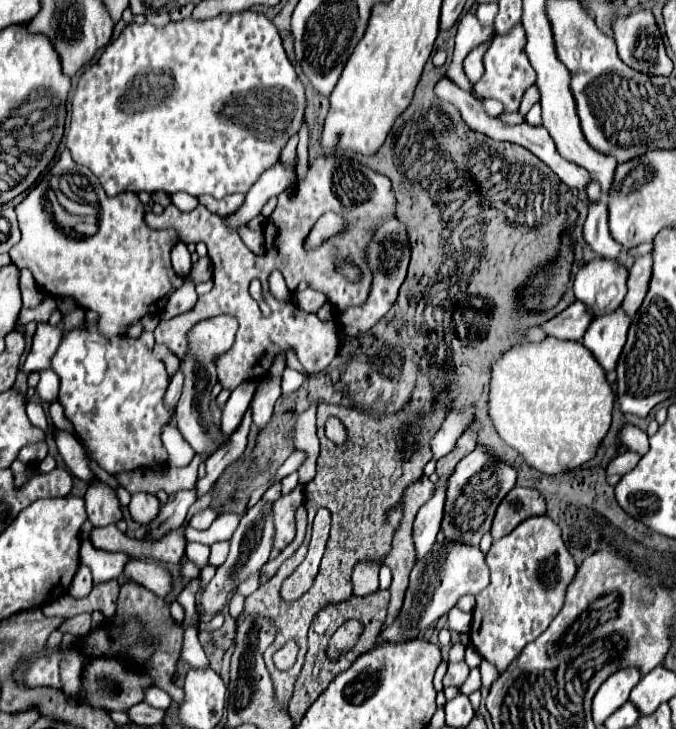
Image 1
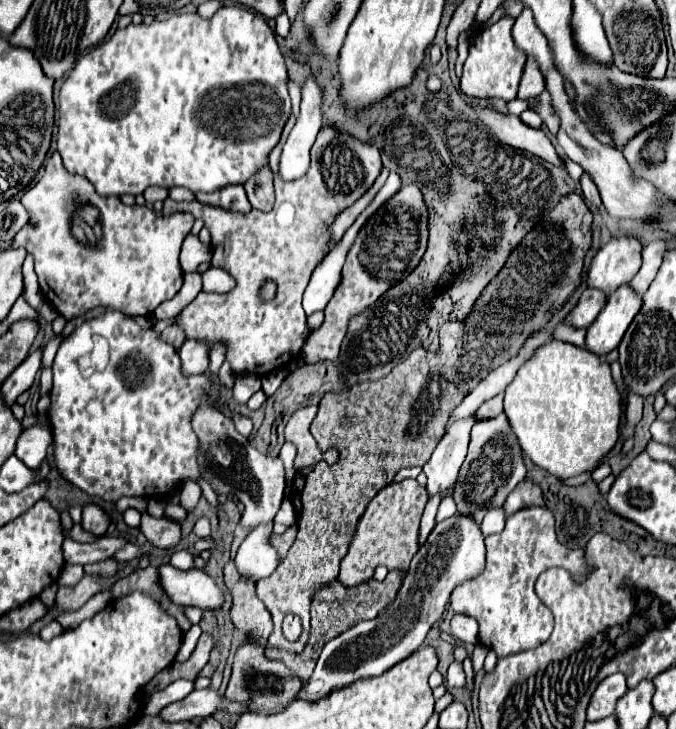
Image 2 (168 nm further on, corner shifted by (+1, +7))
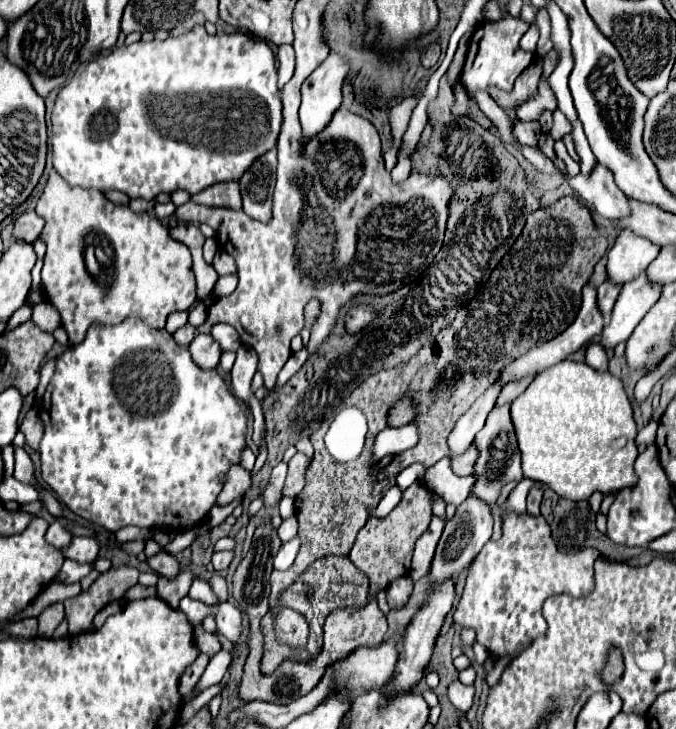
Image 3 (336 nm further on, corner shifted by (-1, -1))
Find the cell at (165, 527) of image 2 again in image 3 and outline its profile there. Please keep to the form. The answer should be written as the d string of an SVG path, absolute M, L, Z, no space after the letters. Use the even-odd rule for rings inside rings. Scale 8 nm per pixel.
M157 552L153 558L149 558L147 560L149 562L149 566L151 566L151 570L155 570L157 572L157 576L163 576L163 578L167 578L167 580L173 580L173 578L177 578L177 574L179 574L179 562L175 560L175 556L169 556L167 552Z

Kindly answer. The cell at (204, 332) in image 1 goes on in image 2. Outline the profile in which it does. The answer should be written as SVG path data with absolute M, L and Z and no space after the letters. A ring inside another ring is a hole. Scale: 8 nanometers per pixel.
M203 396L203 400L199 402L191 418L191 426L199 438L199 472L203 478L207 478L207 482L217 494L237 496L243 502L245 510L241 516L241 526L253 530L257 526L273 522L285 490L283 462L279 458L269 458L257 452L249 444L249 440L237 432L233 420L209 404L207 396ZM265 506L269 506L269 512L263 512L267 510Z

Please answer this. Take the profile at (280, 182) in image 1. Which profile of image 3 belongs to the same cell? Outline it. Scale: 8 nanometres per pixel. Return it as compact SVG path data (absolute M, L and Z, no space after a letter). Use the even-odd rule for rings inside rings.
M331 54L309 76L309 80L305 80L301 88L303 102L299 110L305 140L321 132L333 118L333 112L341 106L341 90L347 74L349 62L339 54Z

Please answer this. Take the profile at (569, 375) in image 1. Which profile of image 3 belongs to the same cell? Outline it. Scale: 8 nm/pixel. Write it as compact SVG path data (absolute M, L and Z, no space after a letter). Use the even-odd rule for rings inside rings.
M563 360L543 370L529 384L529 388L513 400L511 418L515 424L519 450L523 454L523 478L543 482L561 498L579 502L589 500L593 492L607 496L637 484L633 462L639 452L635 444L637 426L633 420L633 410L621 380L609 372L597 372L585 362Z

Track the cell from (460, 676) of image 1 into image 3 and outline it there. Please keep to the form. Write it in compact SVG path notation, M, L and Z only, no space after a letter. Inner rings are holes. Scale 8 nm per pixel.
M459 680L449 686L449 700L453 702L453 706L457 710L467 712L473 706L473 698L475 698L475 688L473 686L465 686Z

